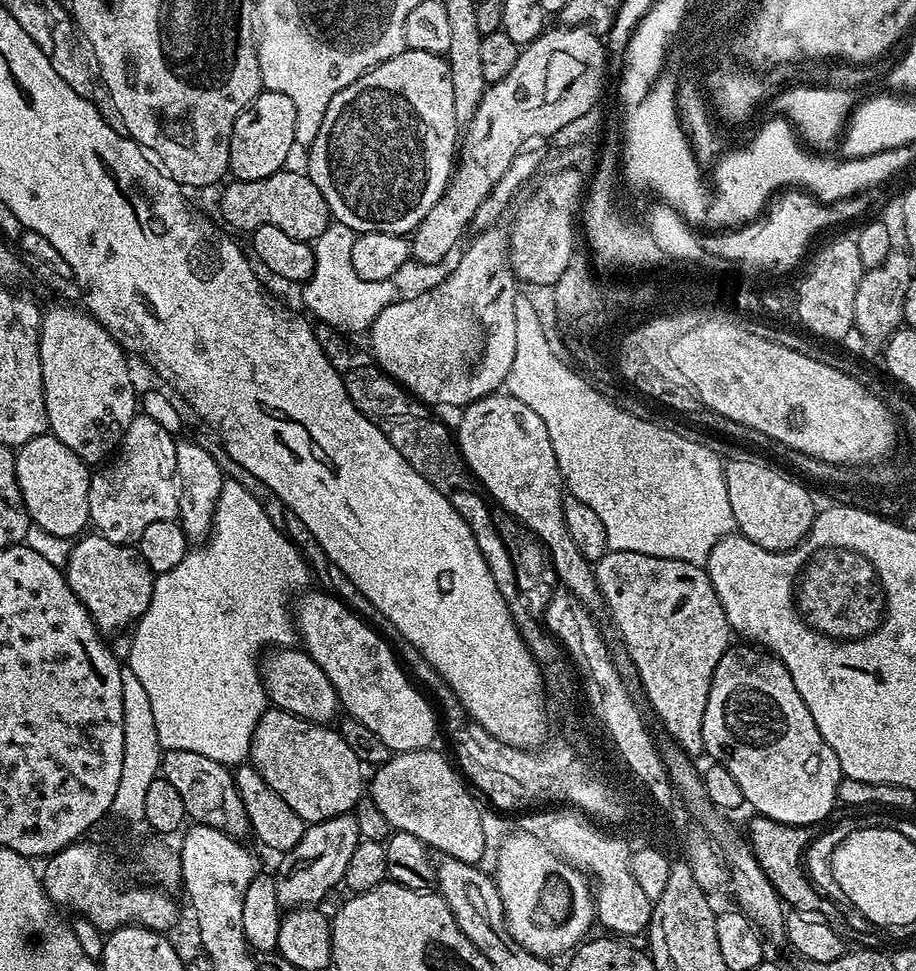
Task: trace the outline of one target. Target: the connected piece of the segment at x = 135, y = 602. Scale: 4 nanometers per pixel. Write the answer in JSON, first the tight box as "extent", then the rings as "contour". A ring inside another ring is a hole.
{"extent":[66,534,154,633],"contour":[[[99,534],[88,535],[81,535],[71,545],[66,565],[68,585],[70,590],[74,590],[77,598],[83,602],[84,609],[91,614],[92,621],[95,622],[96,627],[100,629],[101,633],[123,633],[129,626],[135,625],[140,615],[146,610],[146,606],[150,606],[154,573],[150,570],[147,562],[141,558],[139,551],[135,547],[127,544],[115,544]]]}

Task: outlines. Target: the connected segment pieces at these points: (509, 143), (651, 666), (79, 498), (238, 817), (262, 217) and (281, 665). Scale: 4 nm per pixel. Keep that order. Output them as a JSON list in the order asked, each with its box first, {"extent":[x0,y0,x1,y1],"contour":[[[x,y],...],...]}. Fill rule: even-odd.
[{"extent":[410,27,606,264],"contour":[[[549,27],[534,43],[519,49],[519,56],[514,68],[501,81],[489,83],[485,87],[482,98],[478,102],[478,110],[474,110],[474,118],[470,118],[462,132],[462,143],[458,148],[458,163],[455,165],[452,178],[442,198],[422,218],[416,231],[410,236],[410,256],[420,264],[440,264],[452,252],[452,247],[460,240],[464,231],[469,231],[469,224],[474,212],[481,205],[490,188],[502,177],[514,156],[531,145],[531,140],[539,136],[552,136],[563,130],[567,124],[584,116],[596,104],[600,91],[604,88],[604,58],[606,44],[591,28]]]},{"extent":[594,550,730,758],"contour":[[[611,550],[595,561],[594,571],[603,607],[608,607],[608,612],[620,631],[620,640],[640,675],[640,684],[644,687],[657,718],[664,723],[665,730],[673,736],[671,739],[682,751],[693,758],[699,757],[698,754],[704,752],[702,718],[706,714],[714,670],[722,654],[730,647],[728,619],[707,571],[699,564],[681,560]]]},{"extent":[15,434,91,537],"contour":[[[51,434],[20,445],[15,455],[17,484],[31,523],[55,536],[79,537],[90,524],[87,506],[91,482],[89,465],[78,458],[70,446]]]},{"extent":[160,750,249,838],"contour":[[[167,750],[163,753],[160,770],[162,778],[178,790],[182,806],[186,806],[186,817],[192,824],[205,824],[237,838],[249,835],[246,806],[242,806],[236,778],[229,765],[219,764],[214,758],[205,758],[203,754],[194,754],[190,750]]]},{"extent":[220,170,330,242],"contour":[[[281,170],[270,174],[266,178],[257,180],[237,180],[233,179],[232,184],[223,185],[224,193],[220,196],[220,216],[232,228],[244,234],[251,234],[258,230],[258,226],[278,226],[278,230],[283,230],[285,234],[290,234],[290,238],[298,238],[314,242],[321,236],[330,223],[330,213],[326,206],[326,198],[322,198],[322,190],[314,186],[314,182],[303,171],[288,172]]]},{"extent":[260,646,341,725],"contour":[[[280,646],[277,649],[277,652],[272,652],[269,656],[267,653],[263,657],[260,668],[260,678],[264,681],[269,701],[284,712],[309,720],[311,724],[331,725],[336,712],[341,711],[340,699],[330,678],[326,678],[323,673],[322,666],[318,666],[318,662],[314,662],[314,658],[310,658],[299,647]]]}]

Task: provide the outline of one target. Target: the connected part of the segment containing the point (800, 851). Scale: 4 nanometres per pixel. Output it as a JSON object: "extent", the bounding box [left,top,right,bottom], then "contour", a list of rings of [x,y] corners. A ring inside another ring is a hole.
{"extent":[746,814,834,918],"contour":[[[759,814],[751,818],[753,820],[746,827],[749,846],[758,866],[762,866],[762,874],[766,874],[785,905],[798,912],[816,912],[821,918],[831,917],[830,914],[834,911],[833,902],[817,891],[806,871],[806,853],[813,833],[802,824],[778,822]]]}

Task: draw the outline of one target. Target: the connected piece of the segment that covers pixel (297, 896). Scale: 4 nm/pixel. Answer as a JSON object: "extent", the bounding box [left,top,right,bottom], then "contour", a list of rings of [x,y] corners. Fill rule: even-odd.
{"extent":[274,814,360,909],"contour":[[[345,814],[305,827],[298,846],[279,857],[280,865],[274,869],[281,909],[307,908],[319,905],[335,884],[339,885],[346,874],[350,857],[360,844],[360,831],[355,815]]]}

